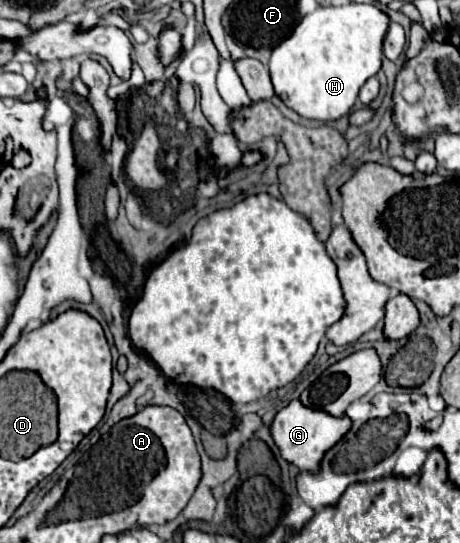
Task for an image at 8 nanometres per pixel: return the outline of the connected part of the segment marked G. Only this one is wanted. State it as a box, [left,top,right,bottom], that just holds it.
[269,399,351,471]

